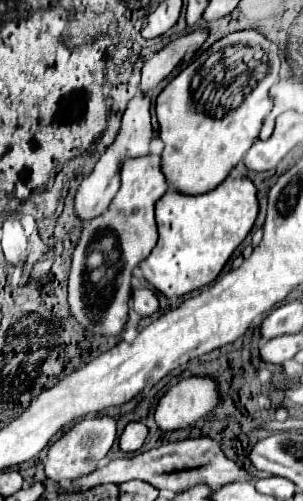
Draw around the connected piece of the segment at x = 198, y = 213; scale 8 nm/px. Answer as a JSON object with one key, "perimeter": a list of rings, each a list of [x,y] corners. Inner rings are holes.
{"perimeter":[[[228,175],[216,189],[202,195],[186,195],[176,189],[166,191],[156,203],[158,243],[140,263],[146,281],[166,297],[182,297],[210,285],[232,251],[250,233],[258,215],[256,187],[248,177]]]}

